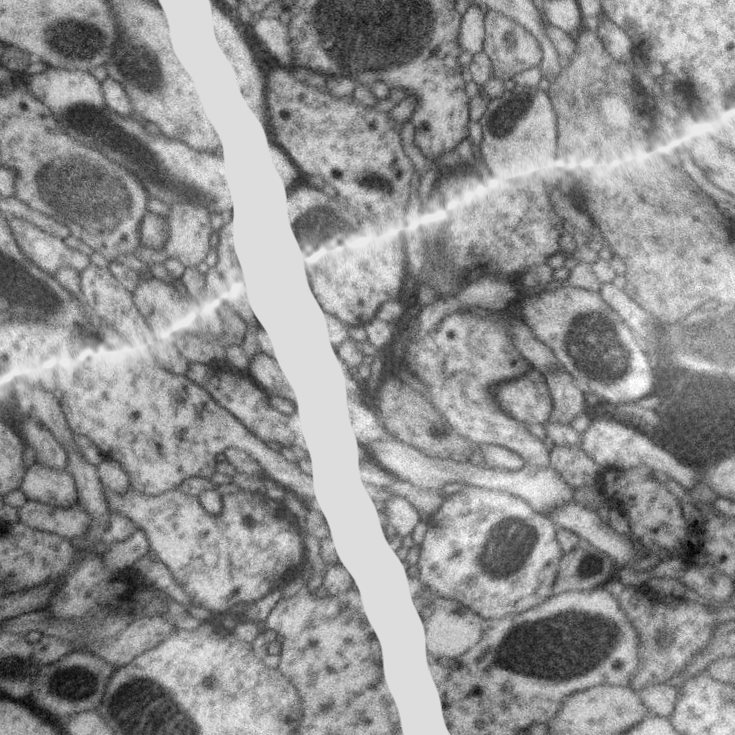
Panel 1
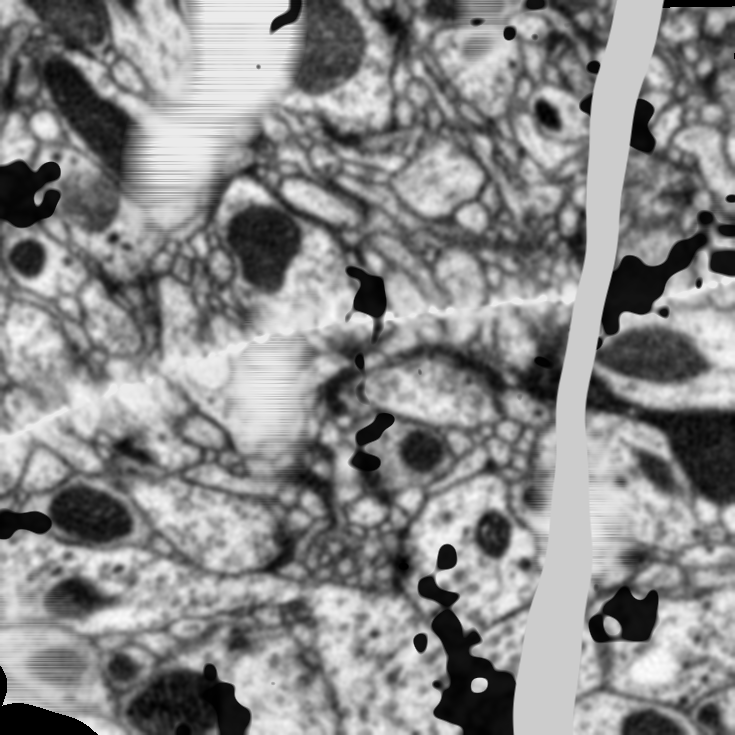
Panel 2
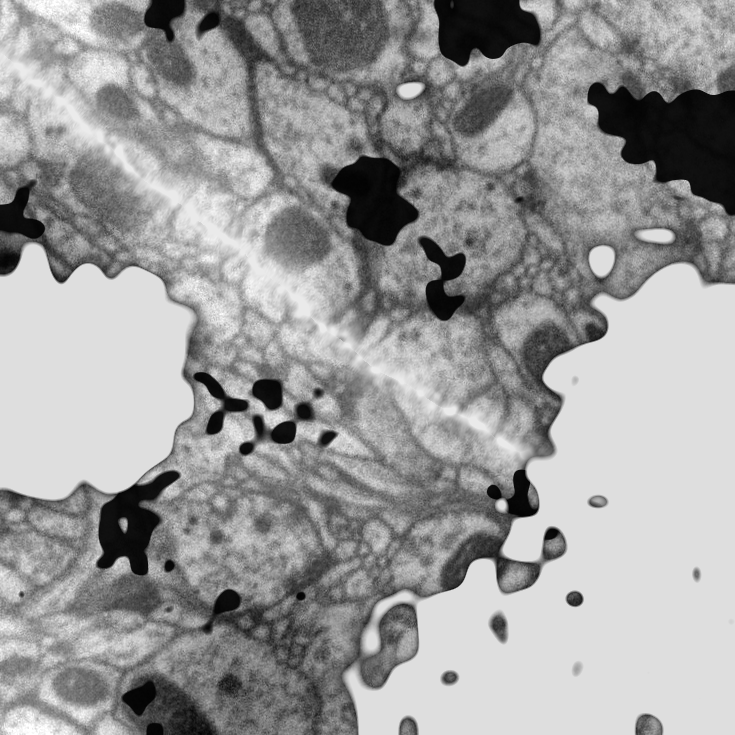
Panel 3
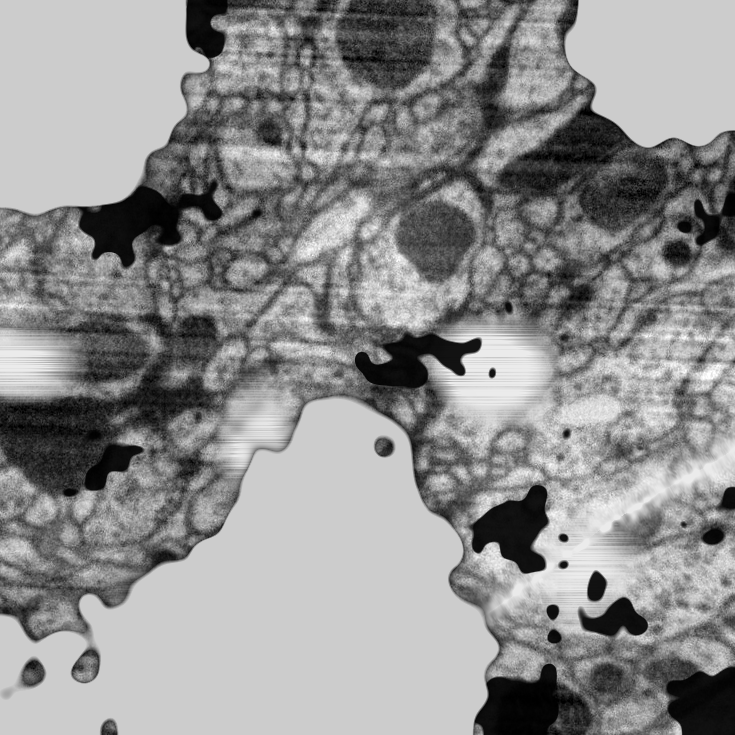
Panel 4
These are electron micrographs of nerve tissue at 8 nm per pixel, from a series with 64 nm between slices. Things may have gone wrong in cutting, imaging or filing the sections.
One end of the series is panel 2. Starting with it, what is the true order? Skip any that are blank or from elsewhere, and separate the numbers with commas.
2, 4, 1, 3

